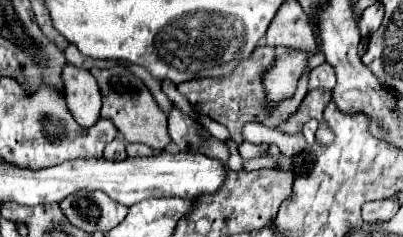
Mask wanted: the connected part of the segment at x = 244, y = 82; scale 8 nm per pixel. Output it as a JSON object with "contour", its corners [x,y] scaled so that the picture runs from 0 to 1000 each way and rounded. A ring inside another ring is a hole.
{"contour":[[[638,194],[638,211],[628,211],[628,228],[618,245],[608,245],[608,262],[598,262],[598,278],[588,278],[588,295],[578,295],[578,312],[568,329],[499,329],[499,338],[469,338],[444,354],[444,388],[454,405],[464,405],[464,422],[489,447],[489,464],[538,515],[548,515],[553,532],[568,540],[573,582],[598,608],[598,532],[608,532],[608,515],[643,515],[658,523],[667,540],[692,540],[702,515],[712,515],[717,489],[732,481],[737,447],[752,430],[757,388],[762,388],[762,312],[742,338],[737,388],[727,414],[702,422],[682,464],[658,456],[658,380],[648,354],[648,321],[653,304],[677,270],[682,253],[682,203],[667,194]]]}

